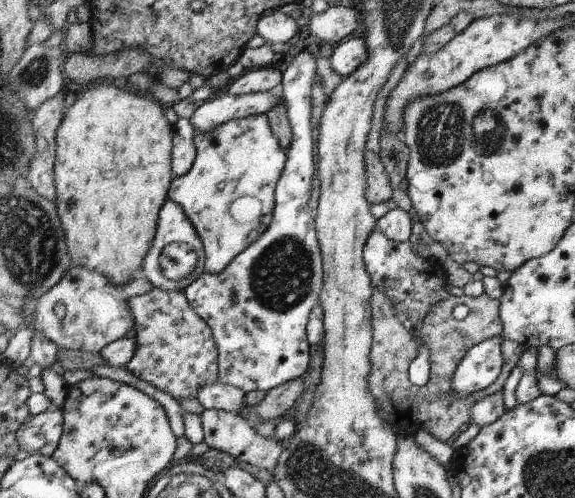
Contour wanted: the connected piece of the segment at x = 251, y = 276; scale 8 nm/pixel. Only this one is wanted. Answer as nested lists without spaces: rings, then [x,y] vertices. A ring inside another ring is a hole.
[[[301,50],[291,61],[289,67],[282,73],[282,96],[284,97],[284,103],[286,106],[286,112],[288,120],[292,127],[292,142],[287,149],[287,165],[284,167],[283,177],[281,177],[281,187],[277,188],[277,215],[272,215],[273,227],[268,227],[267,232],[260,235],[260,238],[256,242],[253,242],[247,250],[243,250],[241,255],[237,259],[233,258],[229,265],[225,267],[223,271],[217,273],[203,272],[198,279],[193,281],[191,285],[188,285],[184,292],[187,295],[188,302],[192,304],[192,307],[196,310],[197,315],[201,316],[201,319],[205,320],[205,323],[209,324],[212,328],[212,334],[215,336],[216,346],[219,348],[219,379],[218,381],[222,384],[229,384],[244,392],[254,392],[255,390],[261,390],[267,393],[274,387],[281,386],[285,382],[291,382],[292,379],[297,379],[305,375],[307,365],[309,365],[309,343],[307,343],[307,333],[305,333],[305,327],[307,327],[307,315],[311,311],[311,307],[315,305],[317,301],[317,295],[320,295],[321,289],[323,289],[323,255],[320,251],[318,233],[316,231],[316,221],[313,221],[313,215],[309,211],[309,197],[311,194],[311,182],[313,181],[313,175],[315,175],[315,153],[313,153],[313,147],[315,147],[315,139],[313,139],[313,130],[311,129],[311,87],[314,86],[317,81],[316,73],[316,58],[307,50]]]

